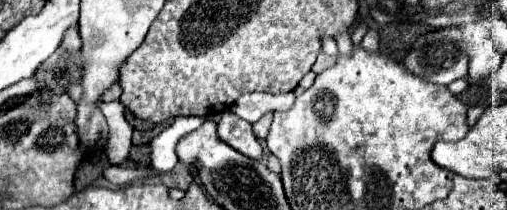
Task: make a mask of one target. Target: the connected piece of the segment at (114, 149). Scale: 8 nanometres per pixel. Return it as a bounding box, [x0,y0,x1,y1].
[99,101,134,165]

